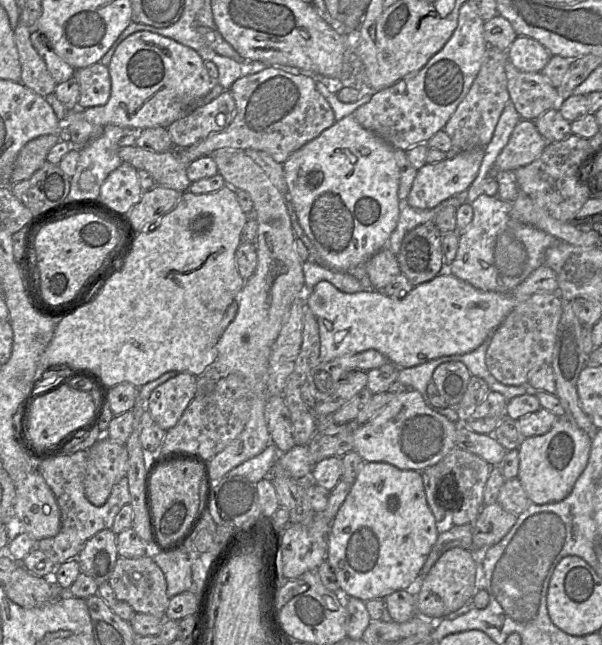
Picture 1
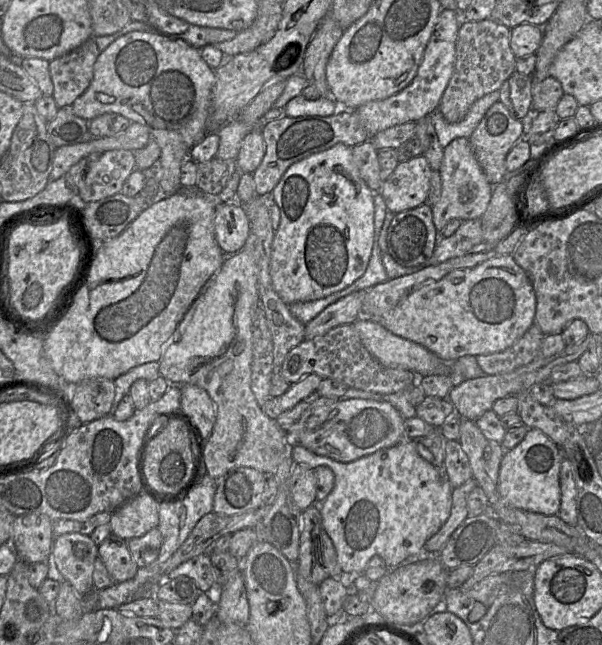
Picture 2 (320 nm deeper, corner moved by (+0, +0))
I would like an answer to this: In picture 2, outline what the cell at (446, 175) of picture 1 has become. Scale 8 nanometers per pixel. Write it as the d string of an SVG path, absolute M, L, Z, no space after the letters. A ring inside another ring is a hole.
M424 155L397 165L378 192L387 210L398 214L426 203L432 169Z

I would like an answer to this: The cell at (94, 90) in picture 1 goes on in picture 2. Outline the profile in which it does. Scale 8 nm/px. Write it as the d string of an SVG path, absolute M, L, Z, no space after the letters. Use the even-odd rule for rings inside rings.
M91 37L49 62L49 73L54 86L52 97L58 108L71 107L88 88L93 78L94 63L100 53Z

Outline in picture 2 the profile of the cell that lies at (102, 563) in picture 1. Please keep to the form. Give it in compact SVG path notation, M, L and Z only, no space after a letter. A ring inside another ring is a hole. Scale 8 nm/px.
M65 533L54 536L52 555L62 579L69 582L80 596L84 597L95 588L93 571L98 557L98 546L90 536L81 533Z

